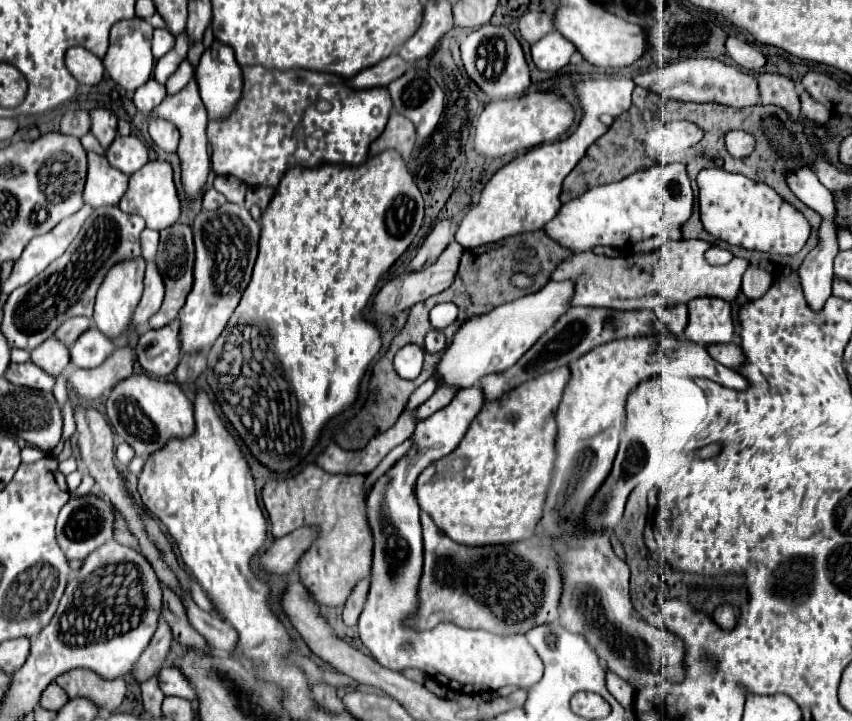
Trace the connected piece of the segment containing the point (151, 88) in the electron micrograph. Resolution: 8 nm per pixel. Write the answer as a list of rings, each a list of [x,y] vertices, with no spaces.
[[[150,79],[148,83],[144,83],[136,93],[134,93],[134,105],[138,111],[142,113],[150,113],[154,107],[158,107],[162,103],[162,99],[166,97],[166,87],[156,83],[154,79]]]

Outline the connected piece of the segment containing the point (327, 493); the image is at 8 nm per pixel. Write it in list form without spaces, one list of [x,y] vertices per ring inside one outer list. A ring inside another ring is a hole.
[[[308,465],[292,479],[268,481],[262,489],[262,501],[270,515],[272,535],[284,537],[302,525],[318,525],[320,535],[298,561],[300,579],[320,605],[342,607],[356,583],[370,577],[372,571],[372,529],[366,519],[364,475],[332,475],[318,465]]]

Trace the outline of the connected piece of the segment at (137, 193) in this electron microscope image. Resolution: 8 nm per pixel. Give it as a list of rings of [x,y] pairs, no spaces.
[[[164,161],[146,163],[140,171],[136,171],[130,177],[128,191],[124,193],[118,207],[122,211],[126,211],[126,213],[134,213],[134,215],[144,217],[148,229],[162,231],[162,229],[174,225],[178,221],[178,217],[180,217],[180,199],[178,199],[174,181],[172,181],[172,167],[168,163],[164,163]]]

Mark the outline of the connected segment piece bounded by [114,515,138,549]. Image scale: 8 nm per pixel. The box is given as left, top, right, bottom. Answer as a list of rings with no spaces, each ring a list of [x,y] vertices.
[[[120,515],[116,517],[116,529],[114,529],[114,531],[116,531],[116,533],[114,533],[114,539],[116,539],[116,541],[120,541],[122,545],[128,545],[128,547],[138,549],[138,541],[130,535],[130,531],[128,531],[128,527],[126,527],[126,523],[122,521]]]

